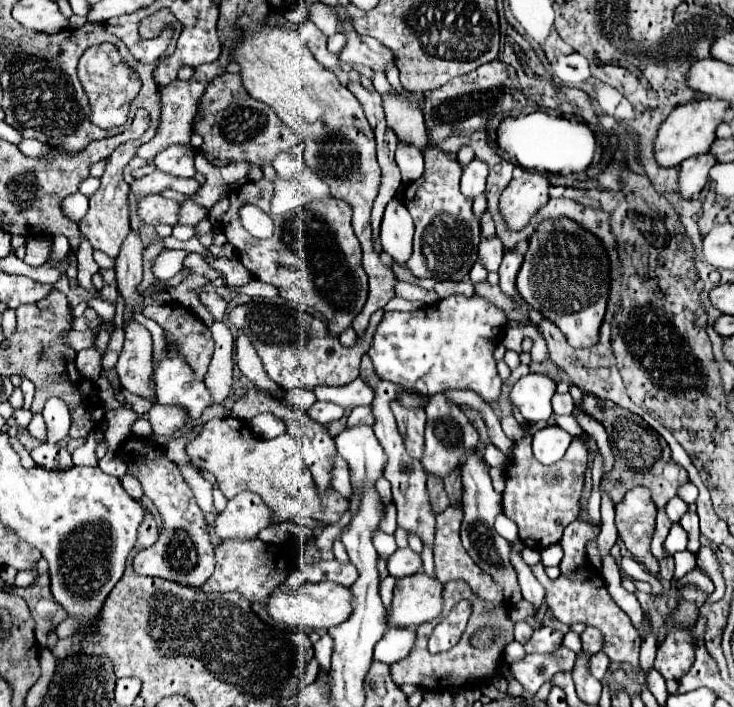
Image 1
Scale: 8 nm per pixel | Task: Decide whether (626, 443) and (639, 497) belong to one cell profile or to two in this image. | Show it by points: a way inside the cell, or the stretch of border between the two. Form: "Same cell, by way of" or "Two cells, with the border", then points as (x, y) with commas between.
Two cells, with the border (614, 505), (621, 502), (629, 490), (637, 486), (644, 486), (649, 488), (653, 502), (658, 507)

